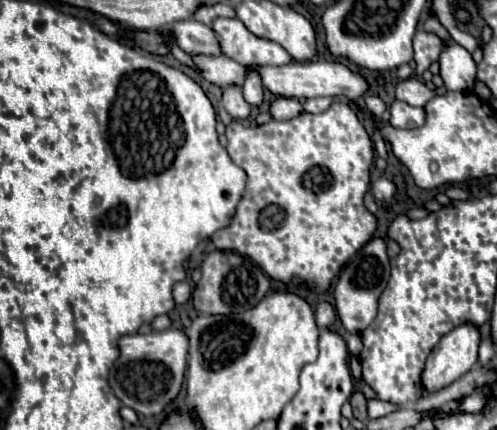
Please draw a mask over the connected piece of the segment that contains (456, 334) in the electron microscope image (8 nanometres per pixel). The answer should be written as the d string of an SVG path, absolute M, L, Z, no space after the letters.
M462 324L446 334L430 352L420 374L420 388L436 392L462 378L478 360L480 332L472 324Z

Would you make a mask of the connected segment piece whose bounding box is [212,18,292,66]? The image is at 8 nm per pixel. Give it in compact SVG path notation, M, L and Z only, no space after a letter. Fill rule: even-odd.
M218 18L212 24L222 52L238 64L260 64L260 66L282 66L292 58L276 42L252 34L238 18Z

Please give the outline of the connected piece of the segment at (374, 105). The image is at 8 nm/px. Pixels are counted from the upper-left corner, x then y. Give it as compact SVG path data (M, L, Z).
M366 94L364 96L364 102L366 102L366 108L376 114L376 116L382 116L382 112L386 110L386 104L378 98L378 96L372 96L372 94Z

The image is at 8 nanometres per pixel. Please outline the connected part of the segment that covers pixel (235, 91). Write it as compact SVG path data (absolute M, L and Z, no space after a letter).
M232 84L226 86L222 92L222 104L228 110L228 114L236 120L246 120L250 116L250 104L242 96L242 88Z

